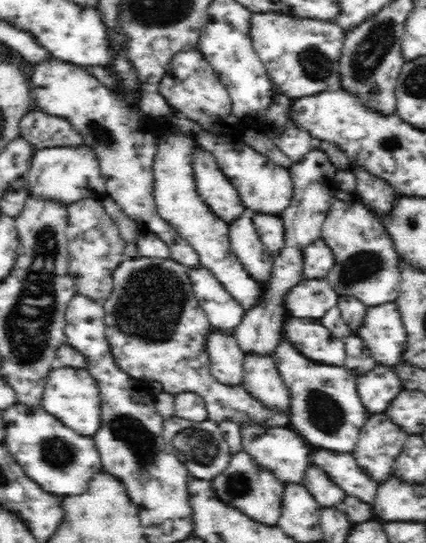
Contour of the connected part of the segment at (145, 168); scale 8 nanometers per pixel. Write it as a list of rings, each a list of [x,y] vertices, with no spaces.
[[[57,58],[36,64],[30,77],[30,85],[36,89],[31,91],[36,109],[66,118],[82,136],[83,143],[95,151],[100,163],[100,174],[104,175],[105,193],[117,203],[122,212],[143,230],[162,238],[170,248],[172,260],[187,268],[200,265],[196,250],[158,215],[154,203],[152,175],[157,145],[150,135],[138,129],[140,112],[130,106],[126,99],[112,93],[87,68]]]

